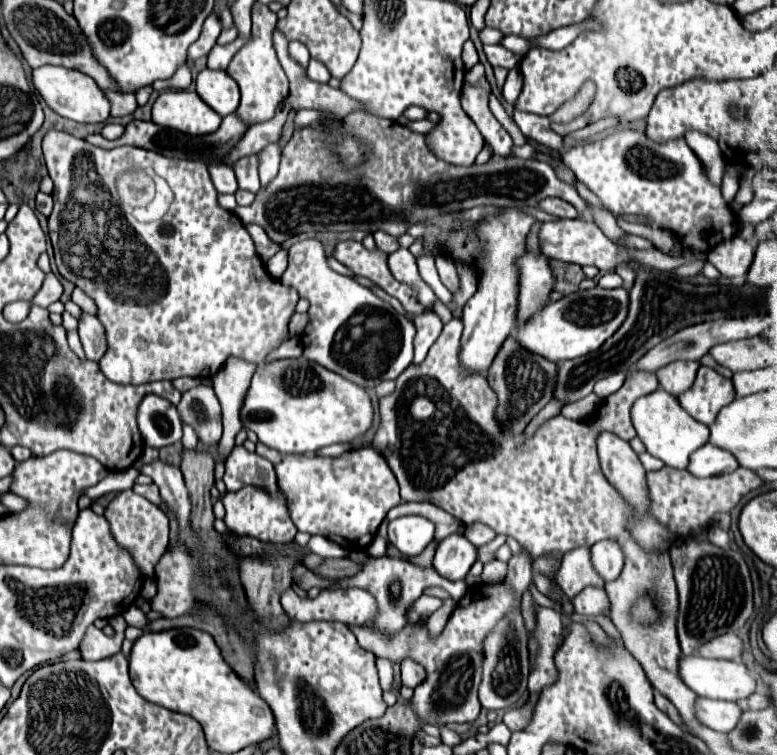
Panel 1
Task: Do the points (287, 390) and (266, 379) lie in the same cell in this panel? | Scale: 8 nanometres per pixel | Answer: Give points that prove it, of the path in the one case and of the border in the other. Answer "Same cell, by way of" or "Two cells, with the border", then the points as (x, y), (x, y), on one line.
Same cell, by way of (278, 383)

